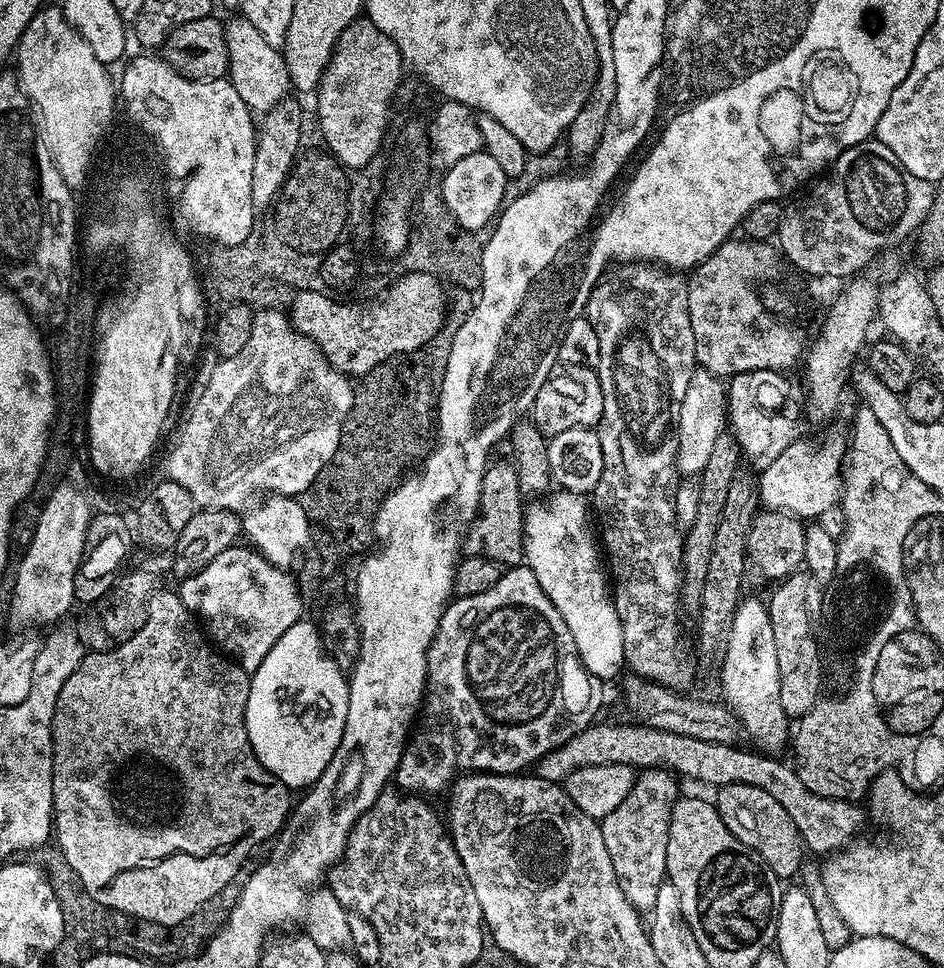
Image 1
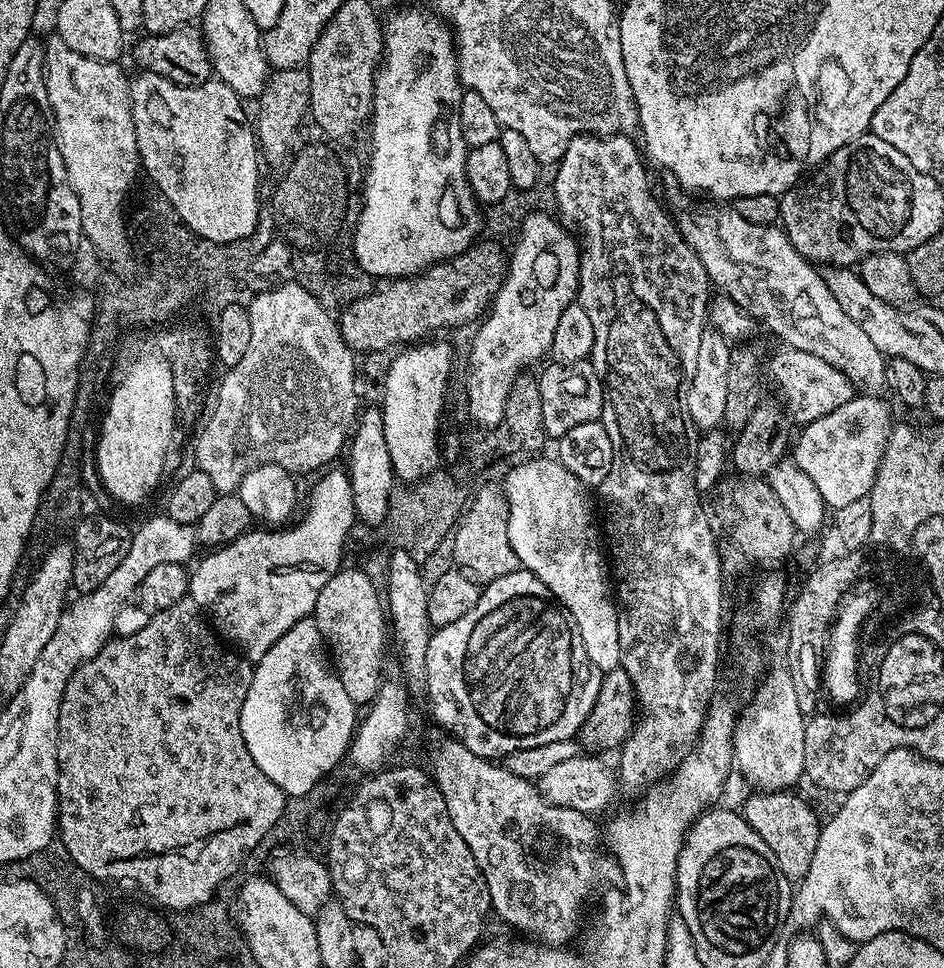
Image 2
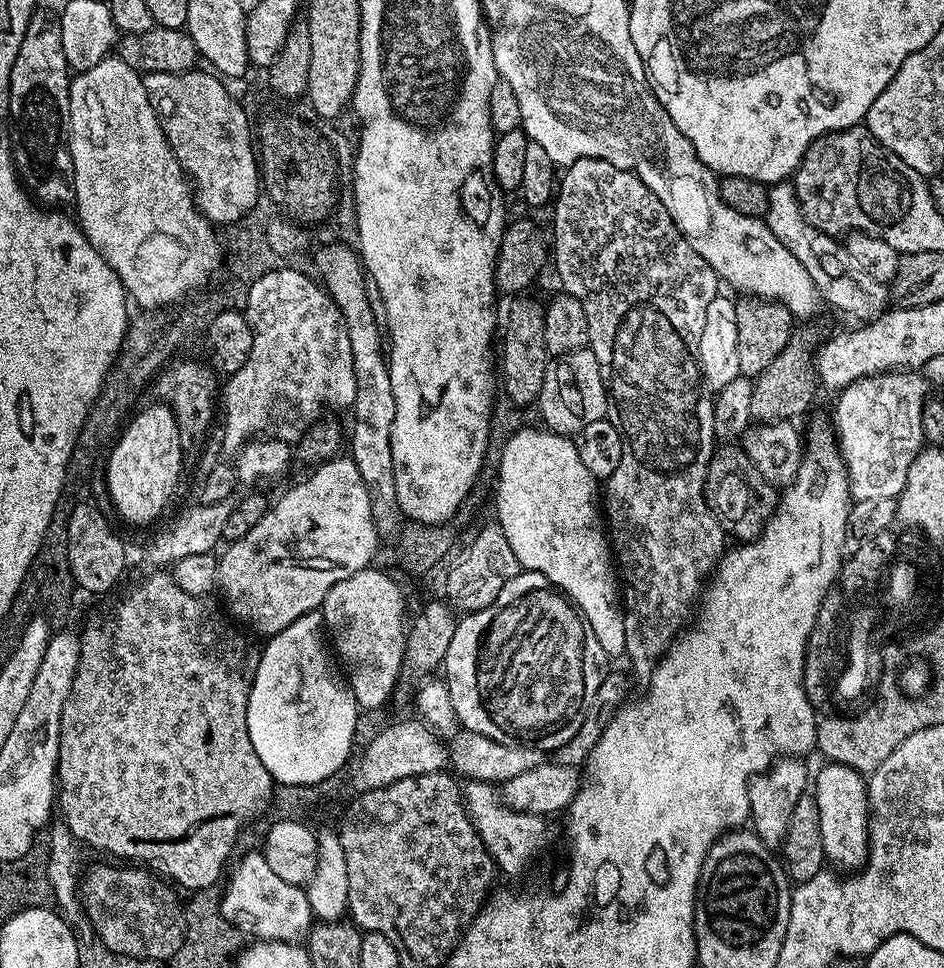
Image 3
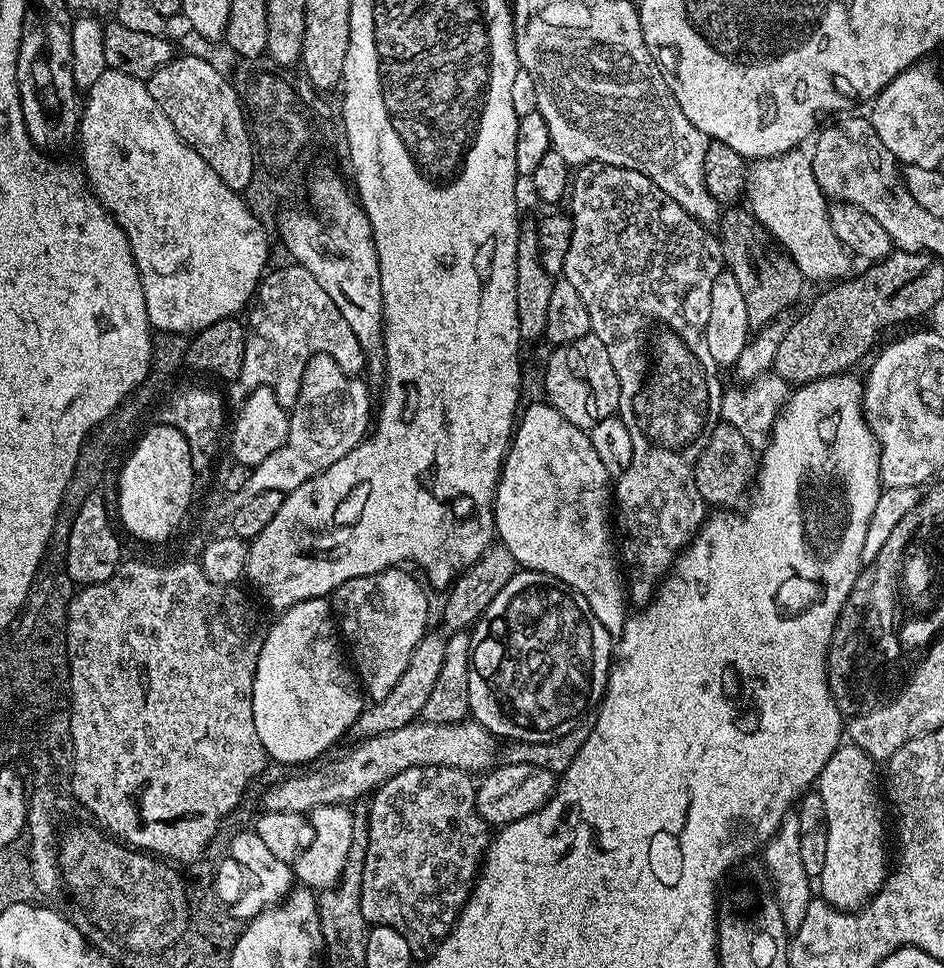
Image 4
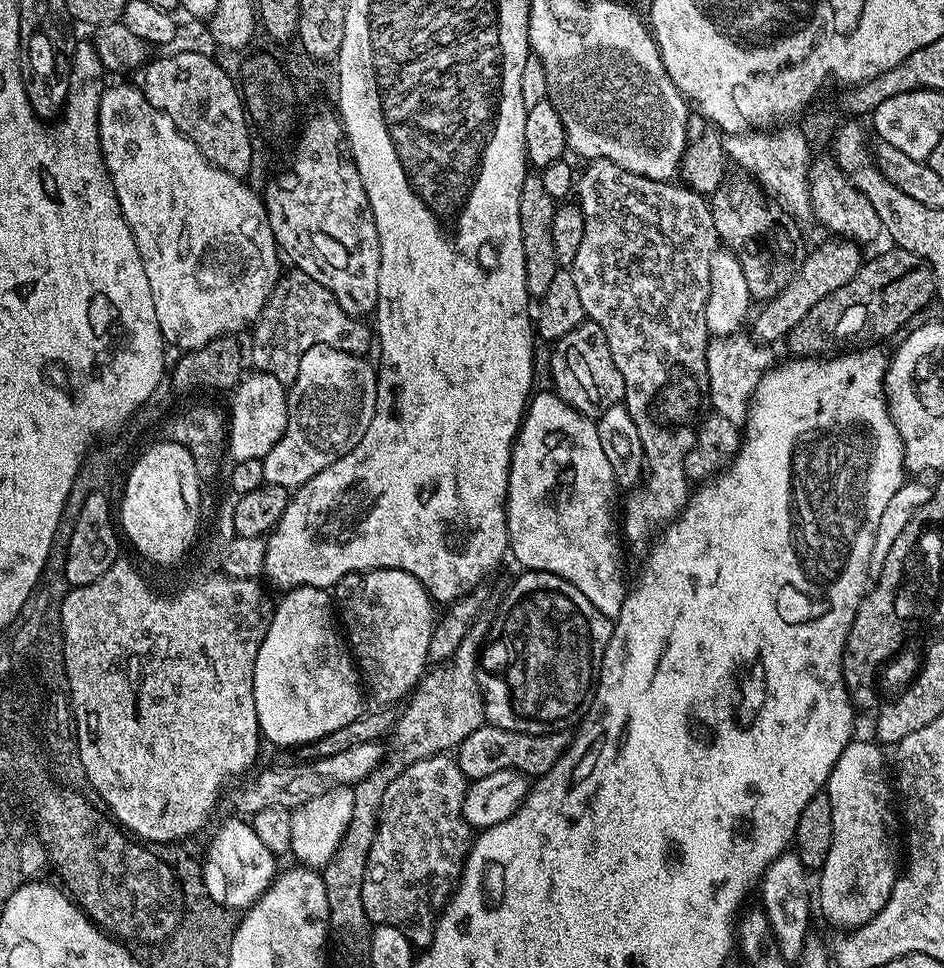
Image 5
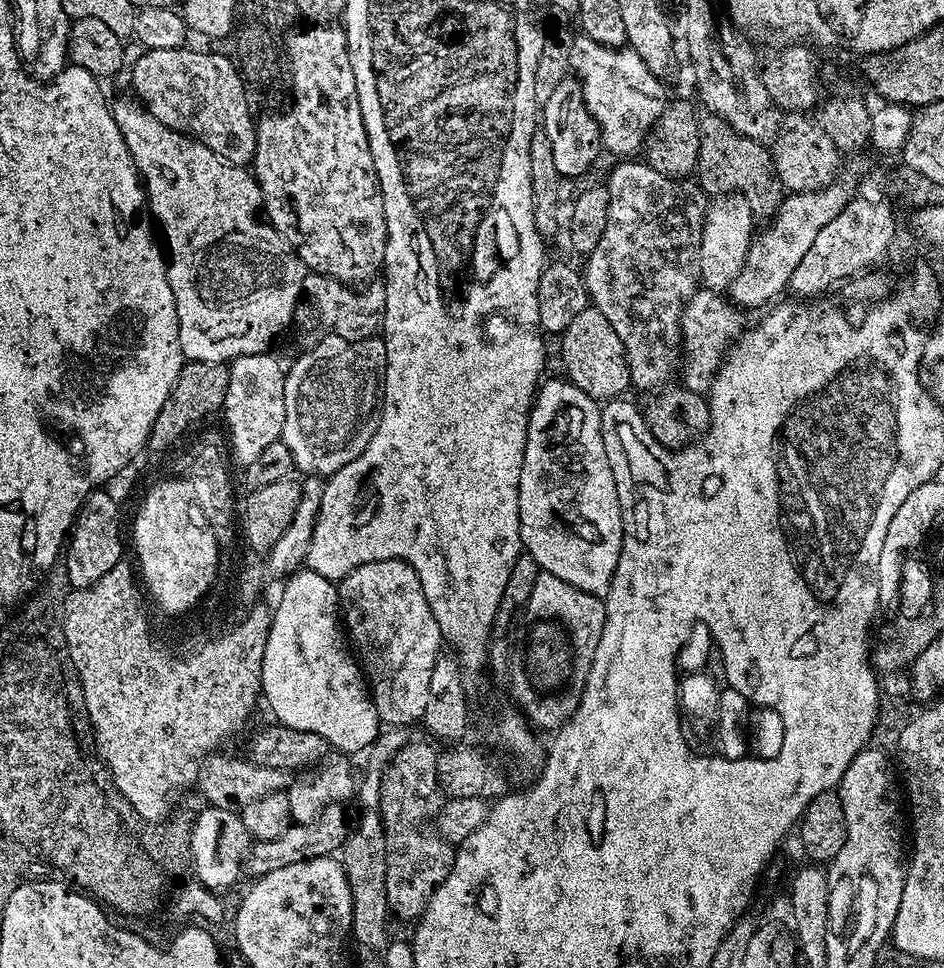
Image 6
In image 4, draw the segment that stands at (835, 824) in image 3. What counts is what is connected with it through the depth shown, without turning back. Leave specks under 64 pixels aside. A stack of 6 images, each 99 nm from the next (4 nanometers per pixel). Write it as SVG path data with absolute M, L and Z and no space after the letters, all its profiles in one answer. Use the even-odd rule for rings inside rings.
M851 742L841 743L840 747L836 749L833 756L826 762L826 766L820 772L820 779L818 781L818 791L822 802L824 803L824 825L826 826L826 862L822 862L822 870L818 877L818 883L820 883L819 895L826 901L832 908L839 908L841 910L855 910L868 903L873 896L879 892L880 888L884 884L884 877L888 875L890 871L890 852L884 849L884 824L886 828L886 816L880 813L880 804L882 808L882 792L878 787L878 776L876 780L876 768L877 765L871 760L871 758L864 752L860 751L855 744Z

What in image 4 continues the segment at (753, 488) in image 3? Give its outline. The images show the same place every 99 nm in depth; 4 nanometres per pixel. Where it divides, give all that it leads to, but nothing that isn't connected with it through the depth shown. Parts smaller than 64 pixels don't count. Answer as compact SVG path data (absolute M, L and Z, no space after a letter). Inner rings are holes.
M723 422L711 425L700 449L700 455L696 457L696 464L692 467L696 494L705 505L716 510L732 510L737 507L735 504L743 498L744 491L746 496L754 480L756 460L752 455L754 449L747 444L746 438L734 426Z

